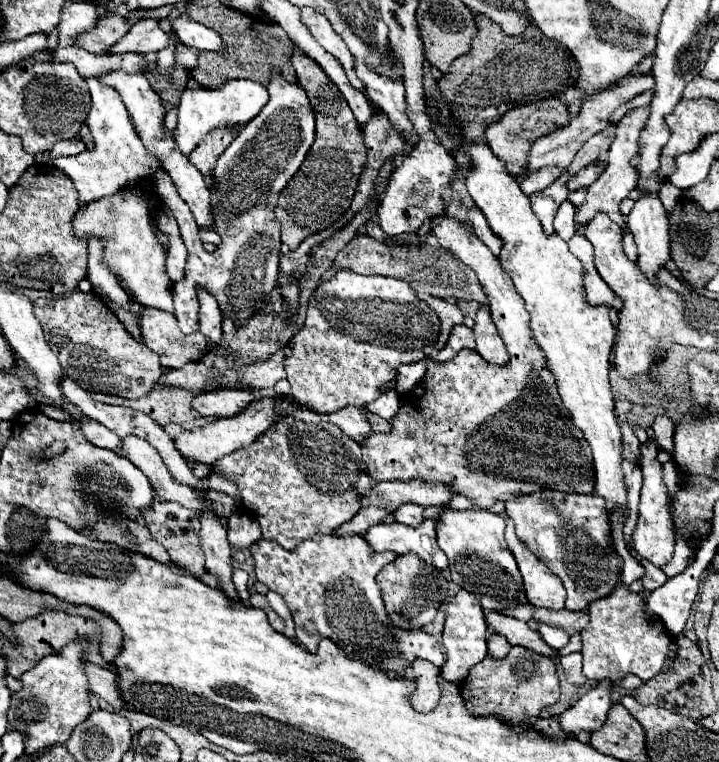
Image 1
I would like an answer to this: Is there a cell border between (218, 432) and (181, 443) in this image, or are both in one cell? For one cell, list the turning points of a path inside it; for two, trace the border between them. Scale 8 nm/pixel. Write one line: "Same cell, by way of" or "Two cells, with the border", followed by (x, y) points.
Same cell, by way of (201, 445)

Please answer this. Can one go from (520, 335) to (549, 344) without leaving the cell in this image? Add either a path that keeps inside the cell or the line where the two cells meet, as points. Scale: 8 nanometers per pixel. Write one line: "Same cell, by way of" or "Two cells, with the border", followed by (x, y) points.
Two cells, with the border (520, 296), (522, 296), (526, 310), (529, 312), (531, 337), (535, 340), (538, 348), (542, 350), (548, 363), (548, 368), (556, 379), (556, 383)

